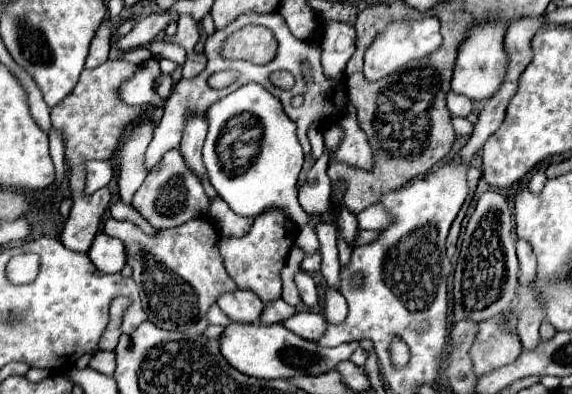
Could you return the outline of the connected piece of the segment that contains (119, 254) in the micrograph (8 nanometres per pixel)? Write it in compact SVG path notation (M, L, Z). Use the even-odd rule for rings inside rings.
M99 232L89 248L89 258L93 260L93 264L105 272L105 274L115 274L121 272L121 268L125 266L125 248L117 238L111 238L103 232Z

